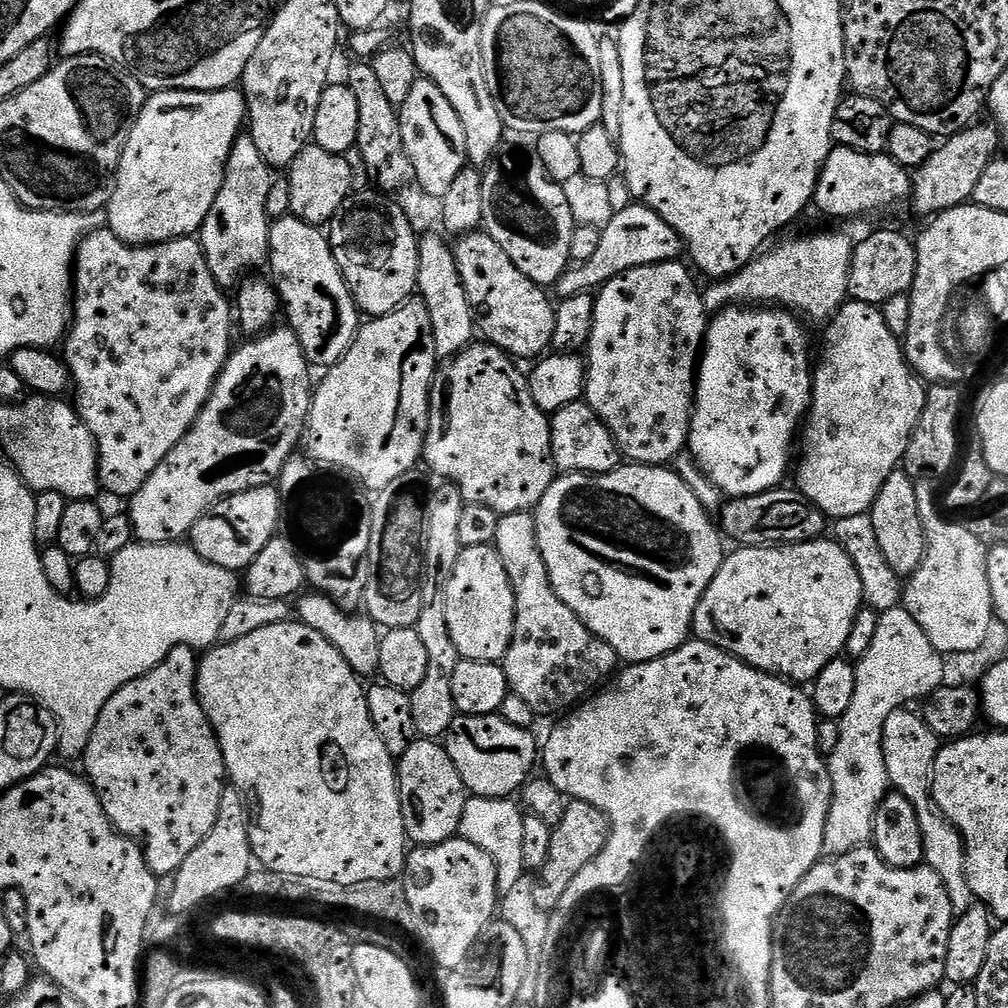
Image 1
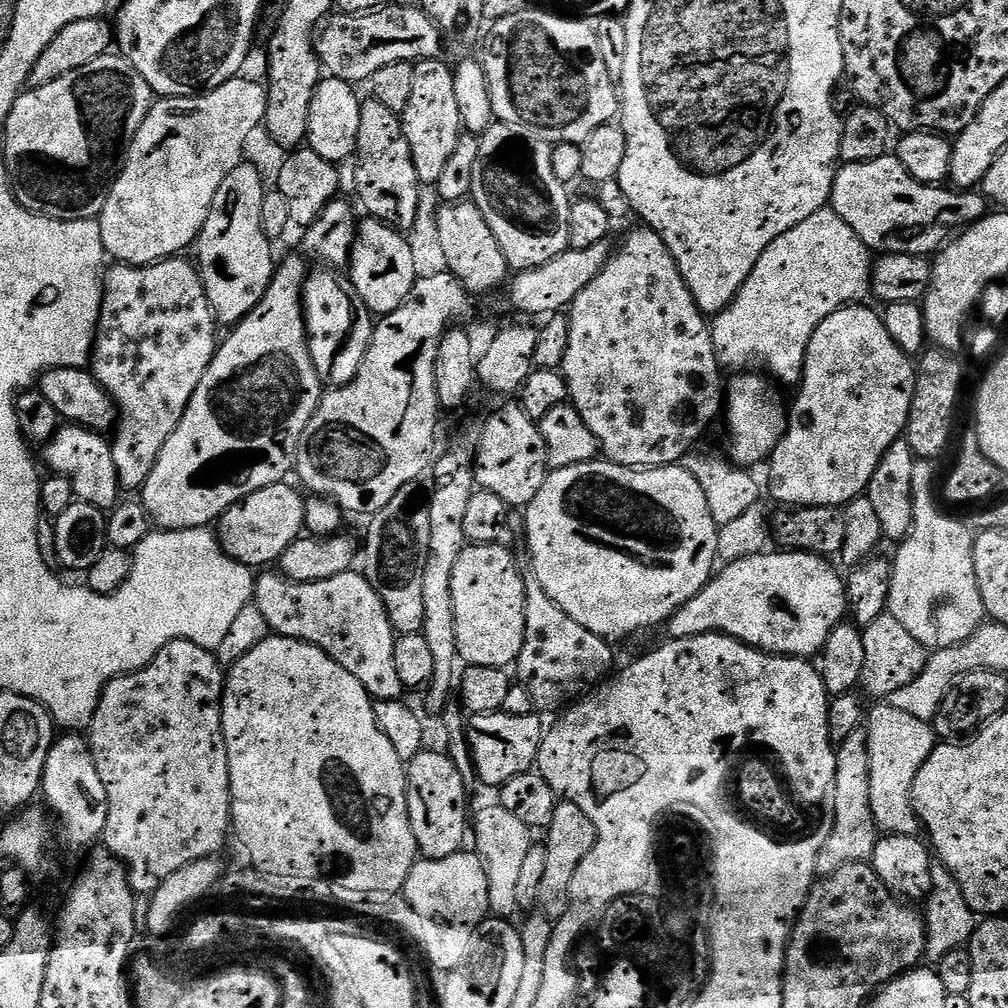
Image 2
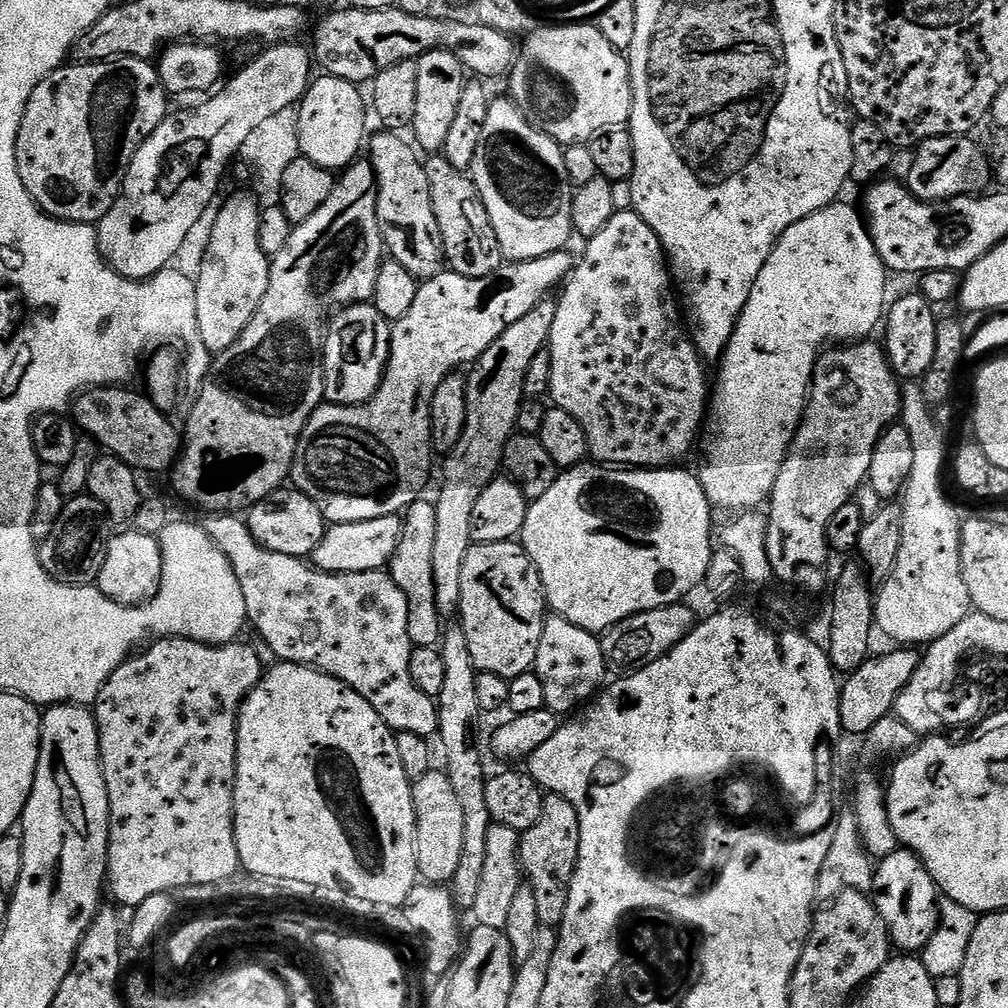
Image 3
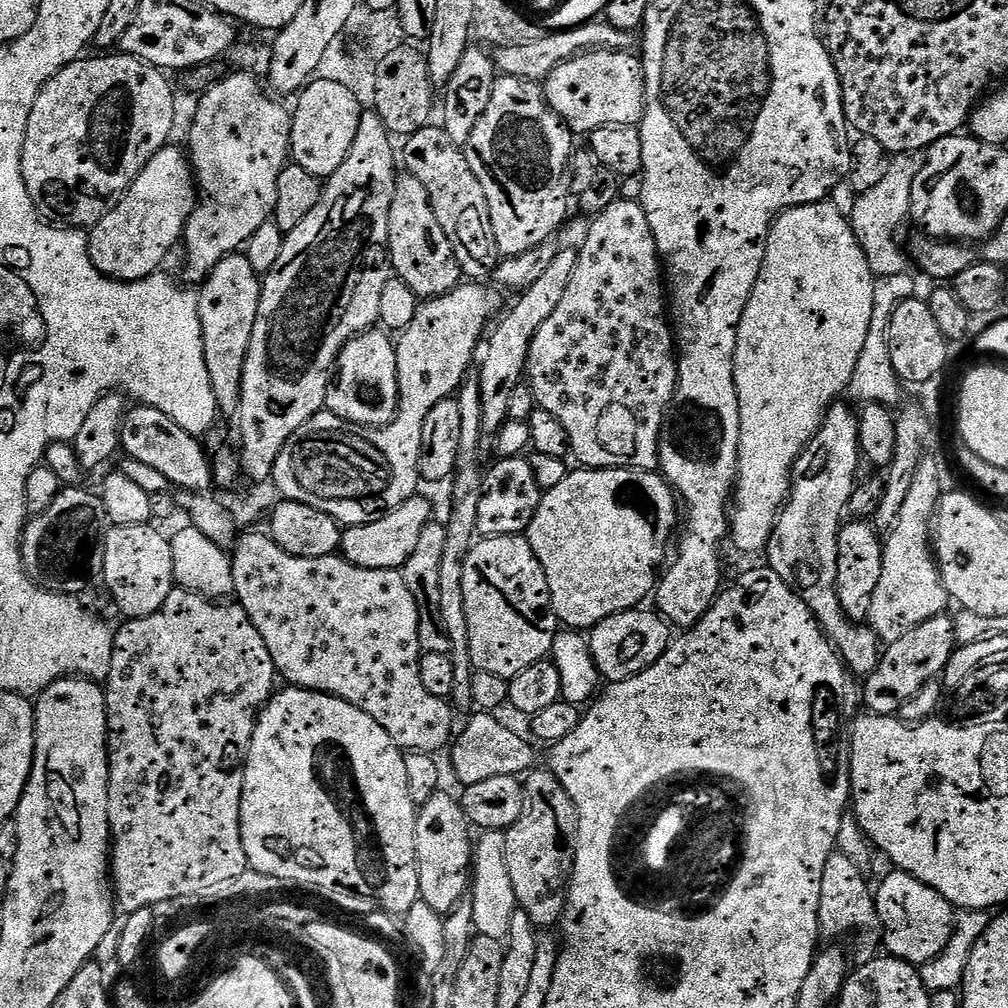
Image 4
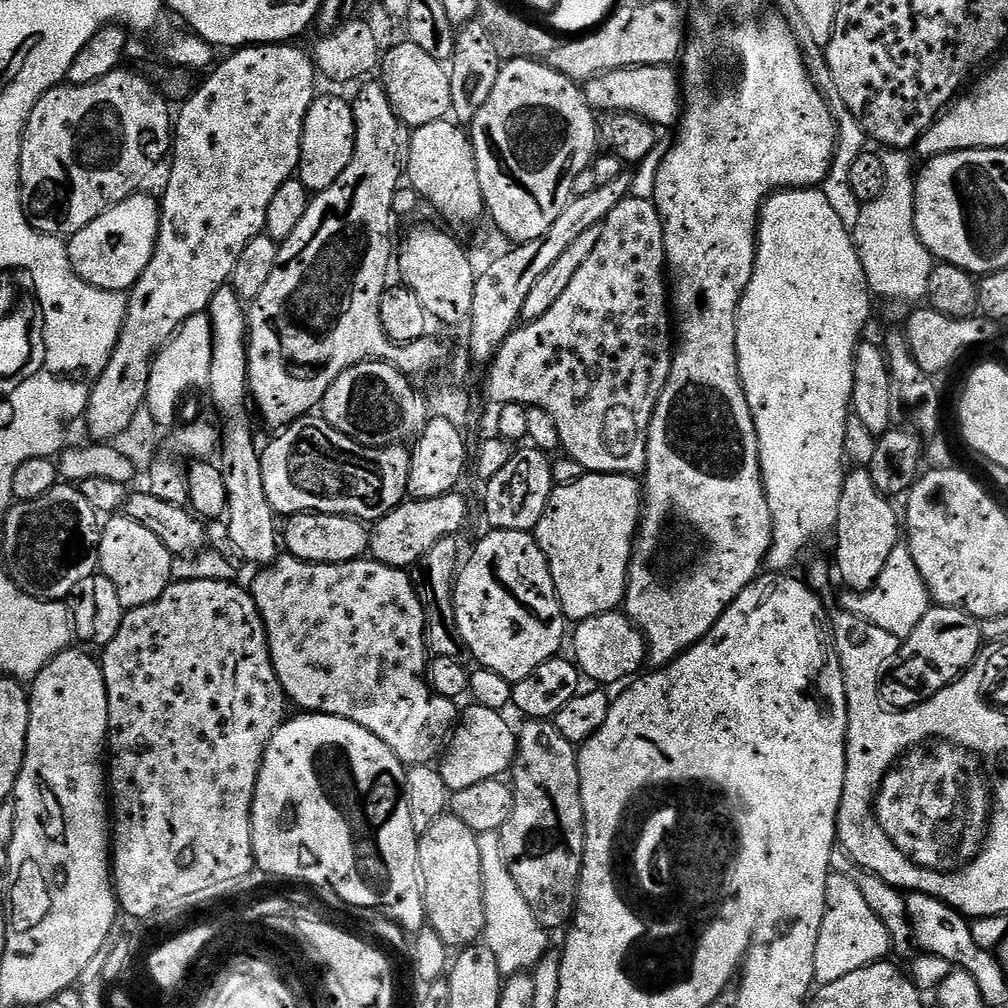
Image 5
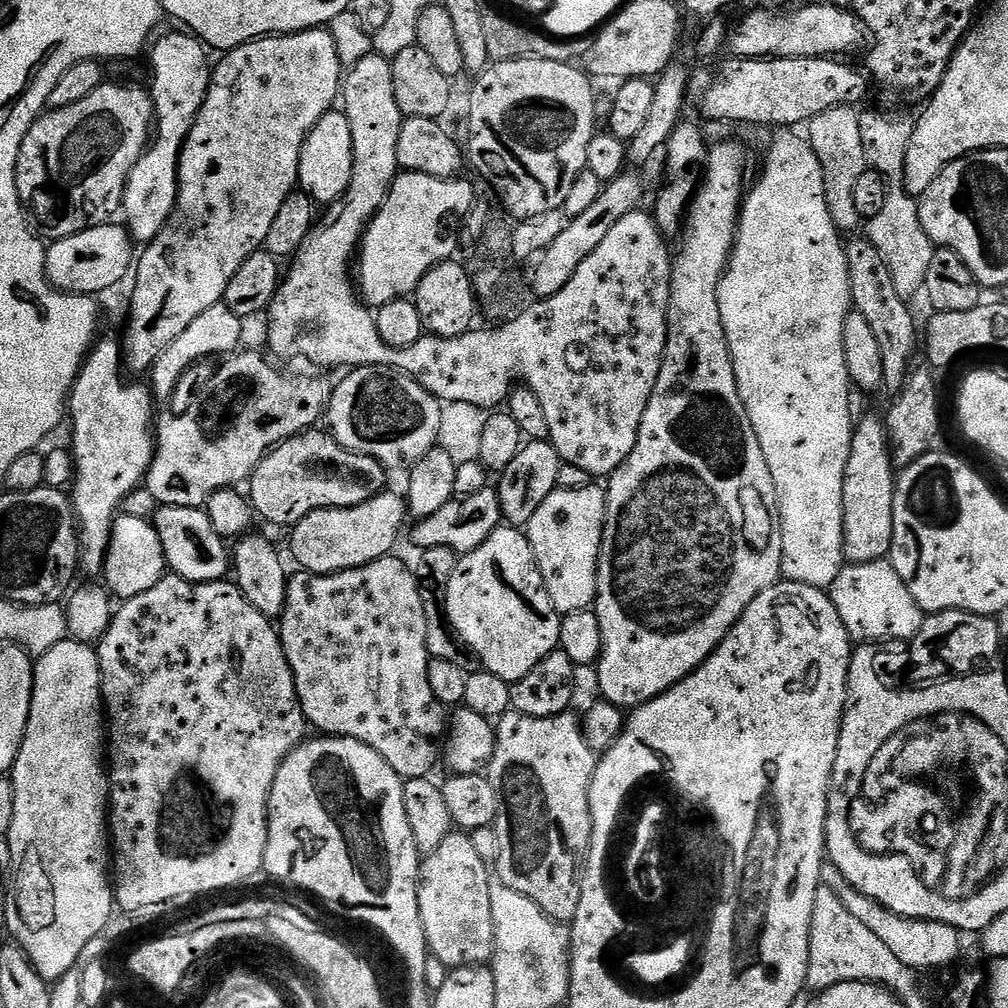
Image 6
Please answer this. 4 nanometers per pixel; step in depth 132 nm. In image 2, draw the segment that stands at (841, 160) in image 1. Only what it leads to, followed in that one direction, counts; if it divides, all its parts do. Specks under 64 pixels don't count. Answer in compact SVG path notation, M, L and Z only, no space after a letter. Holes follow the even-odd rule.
M885 154L870 162L844 164L834 178L830 207L858 234L869 253L925 258L939 253L957 230L978 223L990 212L989 201L979 191L961 194L948 186L918 182L894 154Z

